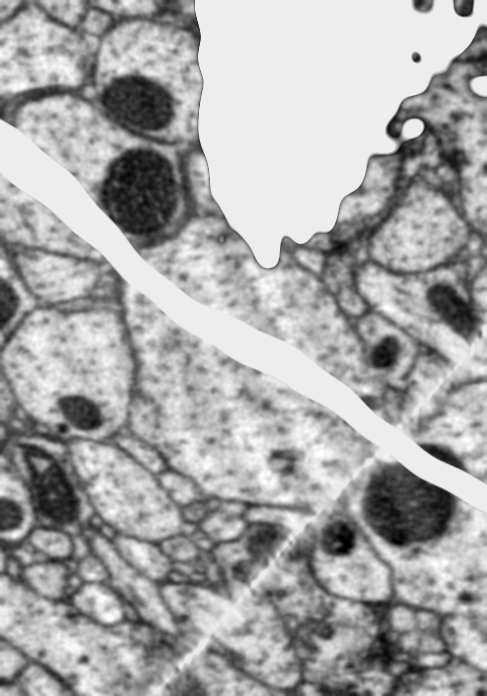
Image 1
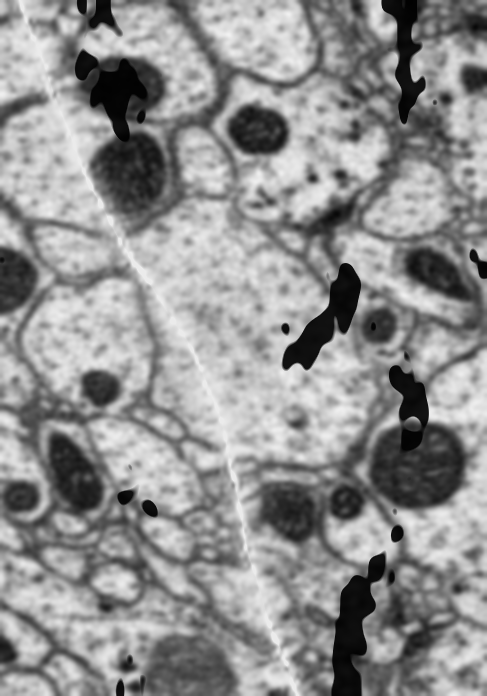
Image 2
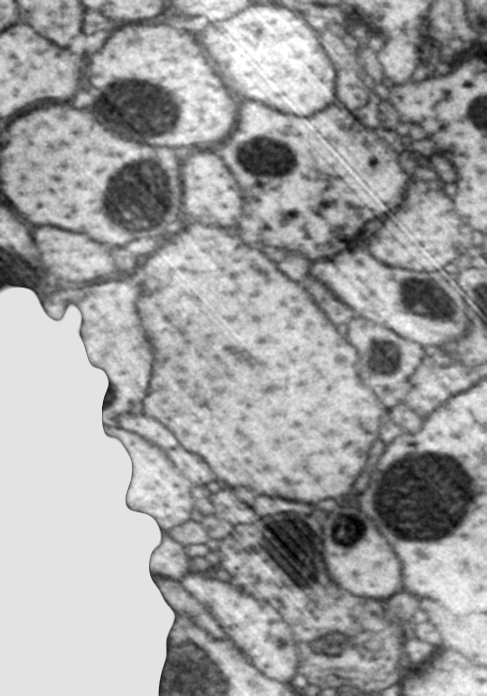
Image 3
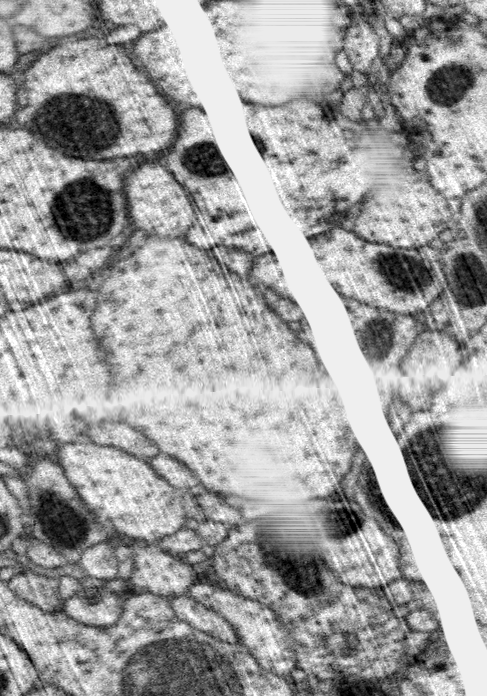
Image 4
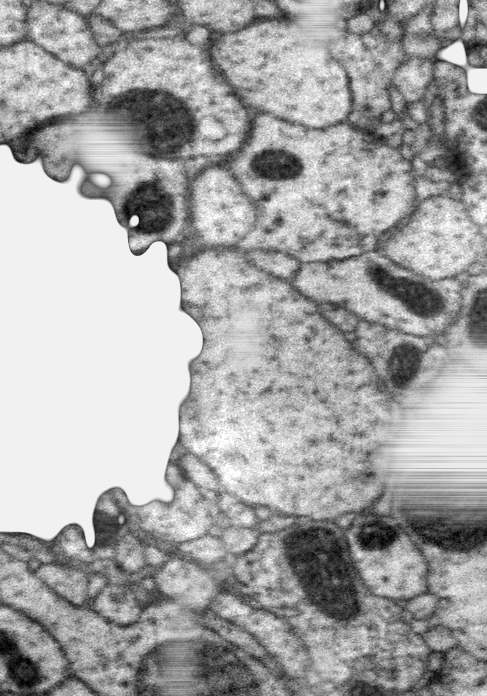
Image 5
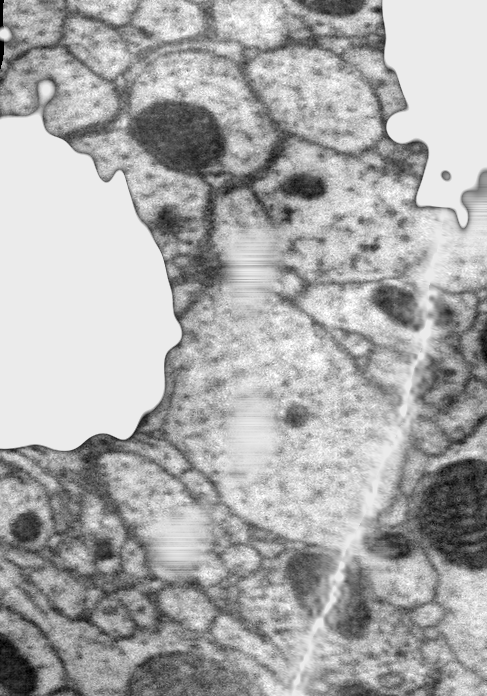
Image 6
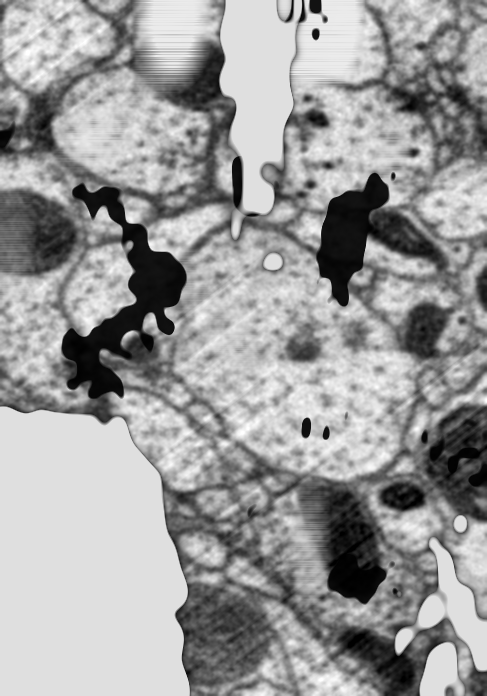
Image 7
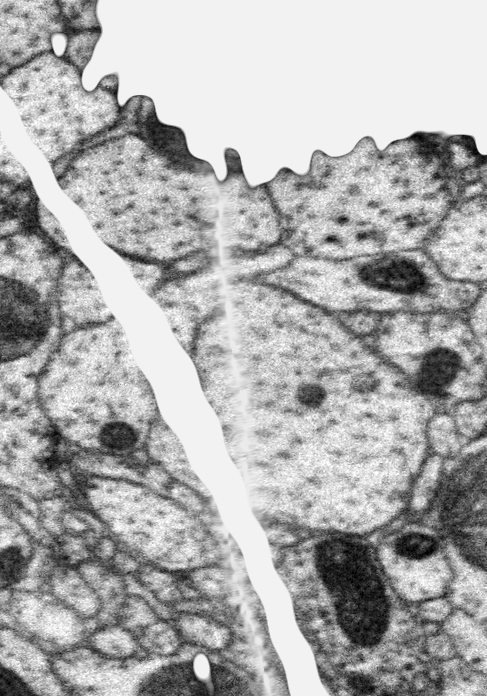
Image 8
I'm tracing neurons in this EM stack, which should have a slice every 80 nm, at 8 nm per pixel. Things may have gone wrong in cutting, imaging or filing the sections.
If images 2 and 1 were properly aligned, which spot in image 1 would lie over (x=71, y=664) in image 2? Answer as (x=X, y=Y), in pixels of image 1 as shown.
(x=46, y=683)

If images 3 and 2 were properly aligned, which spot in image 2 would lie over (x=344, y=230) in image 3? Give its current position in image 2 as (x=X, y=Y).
(x=335, y=200)

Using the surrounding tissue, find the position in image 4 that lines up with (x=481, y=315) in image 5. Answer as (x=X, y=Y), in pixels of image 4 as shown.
(x=456, y=283)

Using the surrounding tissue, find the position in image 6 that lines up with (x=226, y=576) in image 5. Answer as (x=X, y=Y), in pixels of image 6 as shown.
(x=226, y=594)

